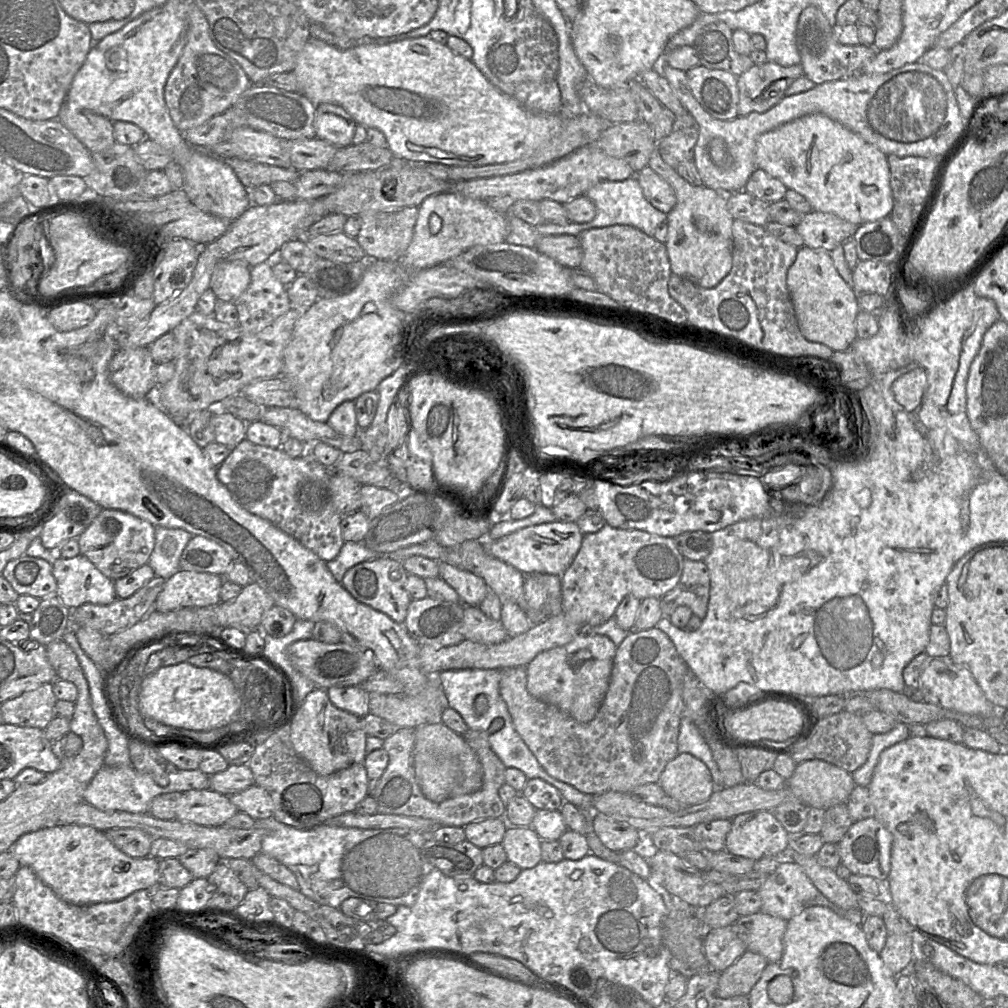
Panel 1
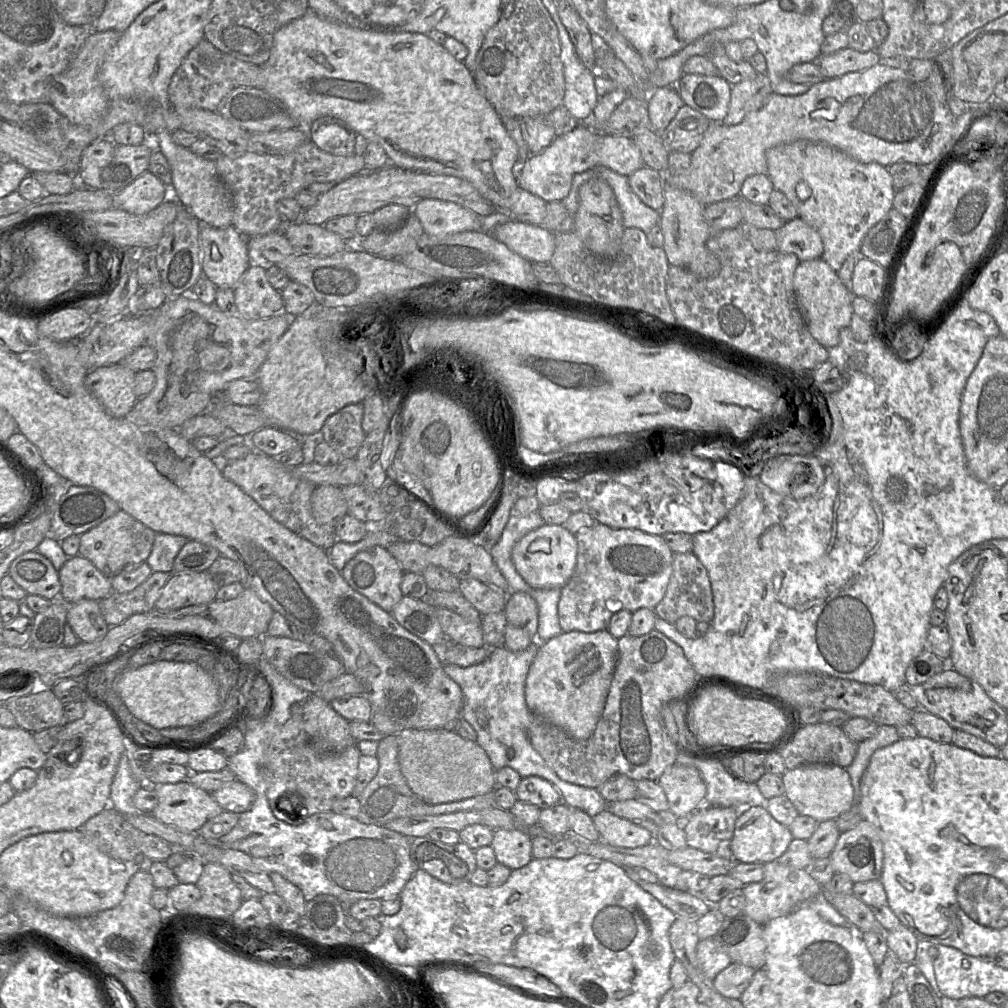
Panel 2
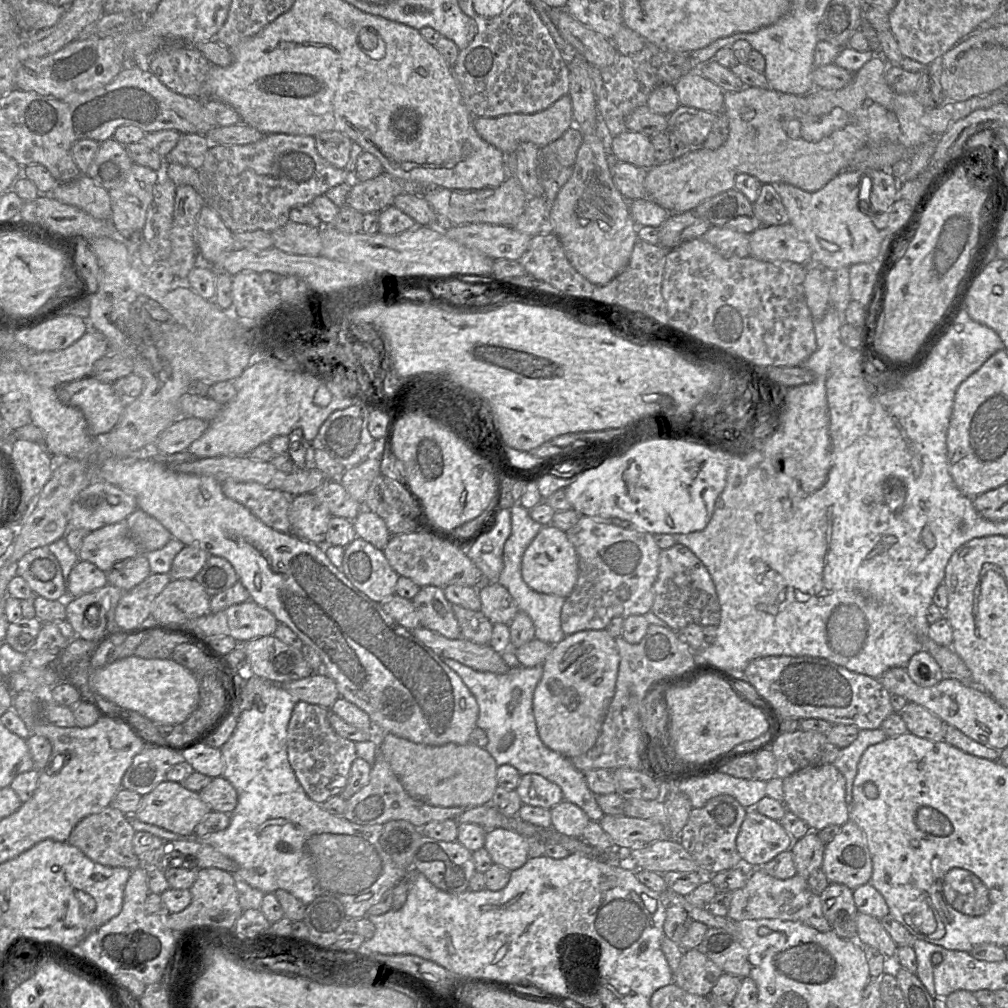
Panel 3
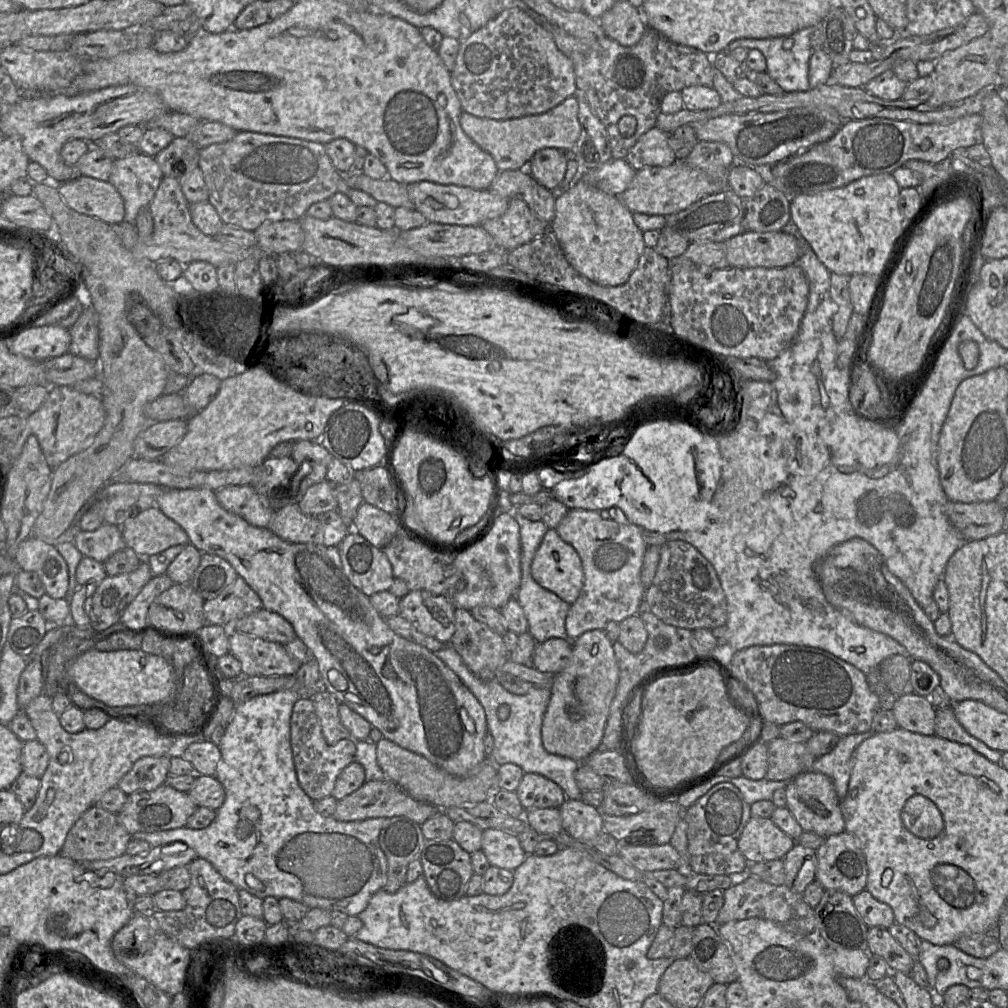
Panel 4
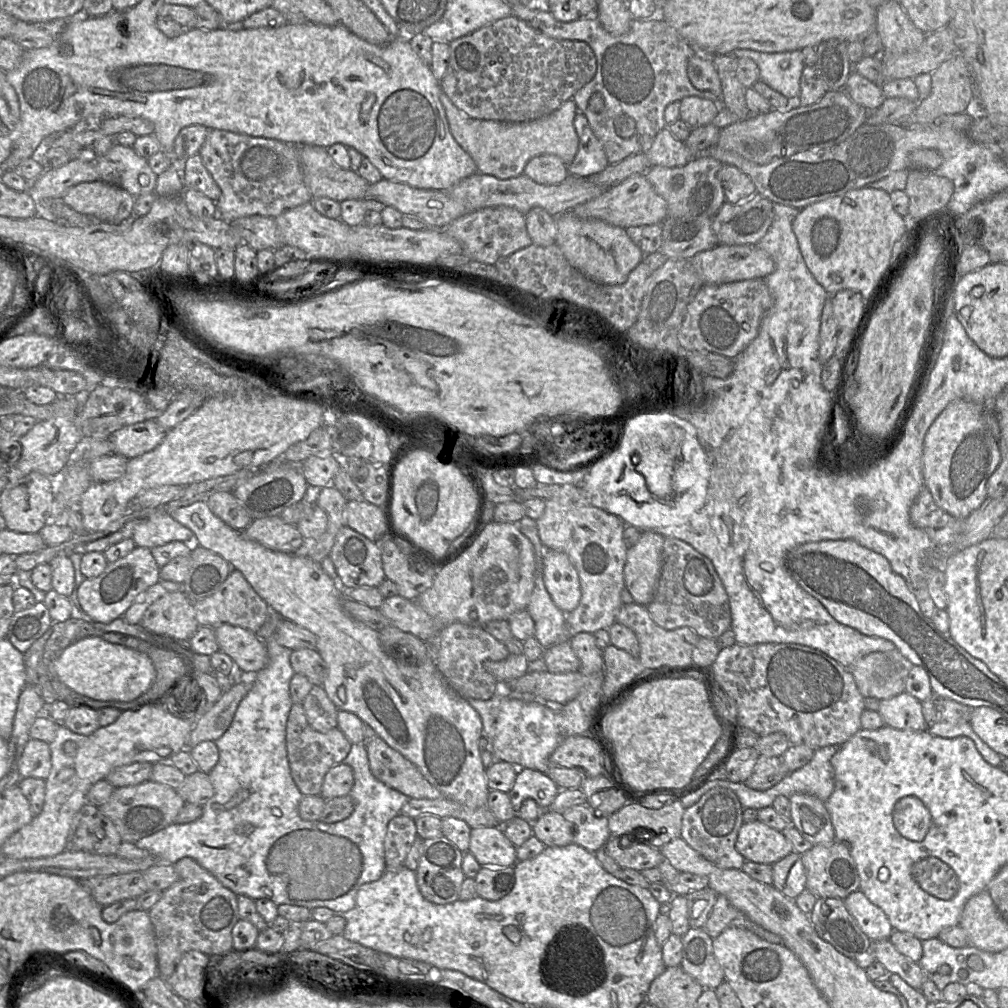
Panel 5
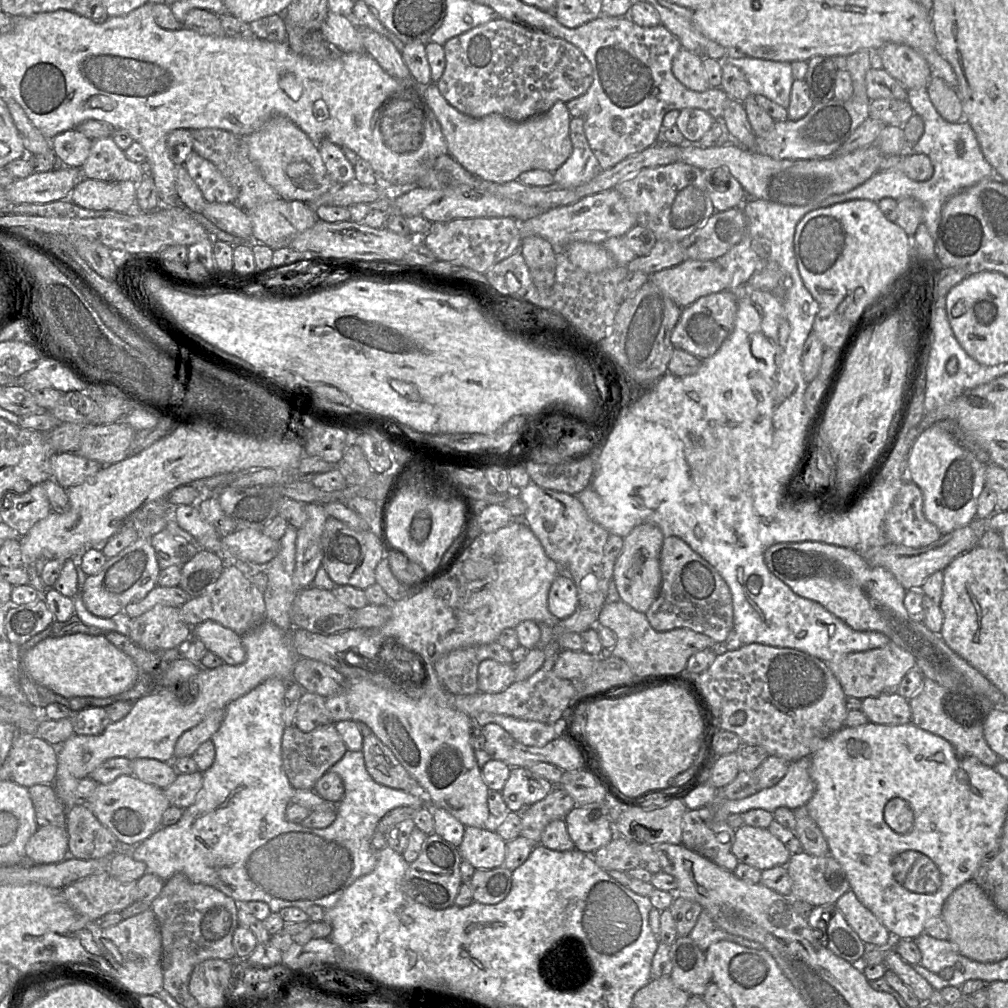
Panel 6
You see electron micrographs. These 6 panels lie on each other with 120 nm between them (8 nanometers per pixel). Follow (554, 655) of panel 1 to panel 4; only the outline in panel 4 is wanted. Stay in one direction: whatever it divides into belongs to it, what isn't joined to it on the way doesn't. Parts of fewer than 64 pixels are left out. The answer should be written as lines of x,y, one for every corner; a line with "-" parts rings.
603,630
584,632
571,641
572,653
568,664
554,674
541,736
547,752
583,762
598,750
602,741
610,705
616,694
619,667
613,644

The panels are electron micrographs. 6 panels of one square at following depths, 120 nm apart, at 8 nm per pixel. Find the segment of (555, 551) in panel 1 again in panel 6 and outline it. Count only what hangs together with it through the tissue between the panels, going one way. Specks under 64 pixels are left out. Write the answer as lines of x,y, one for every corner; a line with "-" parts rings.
564,572
558,575
552,582
548,593
548,609
558,620
568,618
578,608
577,588
569,573

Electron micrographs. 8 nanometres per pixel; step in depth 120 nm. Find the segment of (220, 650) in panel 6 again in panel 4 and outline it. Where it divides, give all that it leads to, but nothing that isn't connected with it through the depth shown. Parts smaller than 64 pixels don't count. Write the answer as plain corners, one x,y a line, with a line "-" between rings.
229,631
229,653
241,663
242,676
293,676
300,667
285,646
236,631

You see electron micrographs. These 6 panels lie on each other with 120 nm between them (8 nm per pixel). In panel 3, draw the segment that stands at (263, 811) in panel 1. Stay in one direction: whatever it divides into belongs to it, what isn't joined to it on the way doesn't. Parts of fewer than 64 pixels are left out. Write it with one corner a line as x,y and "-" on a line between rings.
223,776
212,778
199,792
201,800
212,811
231,814
237,806
238,794
233,785

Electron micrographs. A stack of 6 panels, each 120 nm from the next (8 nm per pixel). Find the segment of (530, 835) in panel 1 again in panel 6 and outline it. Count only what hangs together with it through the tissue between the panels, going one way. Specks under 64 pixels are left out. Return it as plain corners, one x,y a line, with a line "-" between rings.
492,825
485,828
468,826
458,849
462,859
476,869
494,869
503,867
506,843

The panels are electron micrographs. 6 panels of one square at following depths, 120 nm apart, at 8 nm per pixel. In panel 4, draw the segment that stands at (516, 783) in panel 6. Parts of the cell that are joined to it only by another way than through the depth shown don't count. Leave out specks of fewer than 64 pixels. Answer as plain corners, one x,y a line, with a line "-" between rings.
524,772
515,792
525,811
560,808
567,799
559,785
537,773

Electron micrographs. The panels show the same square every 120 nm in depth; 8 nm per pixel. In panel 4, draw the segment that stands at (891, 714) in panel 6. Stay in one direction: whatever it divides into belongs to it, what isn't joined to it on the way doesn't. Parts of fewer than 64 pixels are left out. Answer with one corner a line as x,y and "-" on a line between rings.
914,693
898,696
892,711
900,728
935,735
936,708
930,698

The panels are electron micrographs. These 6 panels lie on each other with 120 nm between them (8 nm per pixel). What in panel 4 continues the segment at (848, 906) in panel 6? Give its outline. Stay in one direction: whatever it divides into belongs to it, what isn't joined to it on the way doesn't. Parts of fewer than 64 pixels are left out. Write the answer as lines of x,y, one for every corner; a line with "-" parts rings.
866,889
854,895
852,900
857,913
867,927
888,929
895,923
890,906
875,899

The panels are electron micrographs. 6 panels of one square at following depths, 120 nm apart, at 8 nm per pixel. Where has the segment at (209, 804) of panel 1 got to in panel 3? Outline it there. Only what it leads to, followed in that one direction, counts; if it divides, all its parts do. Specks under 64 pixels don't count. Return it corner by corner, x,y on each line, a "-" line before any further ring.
165,780
142,796
139,809
133,815
142,822
164,828
181,837
190,837
195,836
196,826
211,811
201,800
199,793
186,789
181,783

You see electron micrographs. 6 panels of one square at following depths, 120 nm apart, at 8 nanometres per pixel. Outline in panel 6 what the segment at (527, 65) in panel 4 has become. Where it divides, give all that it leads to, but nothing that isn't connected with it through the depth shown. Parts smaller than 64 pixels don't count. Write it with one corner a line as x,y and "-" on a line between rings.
497,18
449,39
444,45
446,65
437,86
447,102
474,118
501,114
524,121
547,112
556,102
568,102
587,92
593,83
593,69
583,52
568,41

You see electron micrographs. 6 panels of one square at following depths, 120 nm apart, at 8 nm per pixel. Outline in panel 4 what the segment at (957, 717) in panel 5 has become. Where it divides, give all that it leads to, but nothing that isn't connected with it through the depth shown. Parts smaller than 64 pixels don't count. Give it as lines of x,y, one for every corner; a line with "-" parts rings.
949,703
936,707
935,734
950,741
969,745
993,763
999,763
1001,760
1002,752
991,749
963,728

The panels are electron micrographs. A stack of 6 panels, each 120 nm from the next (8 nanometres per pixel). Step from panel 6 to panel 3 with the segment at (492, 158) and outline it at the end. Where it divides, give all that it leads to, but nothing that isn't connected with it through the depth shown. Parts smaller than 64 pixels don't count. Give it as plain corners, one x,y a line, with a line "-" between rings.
567,94
539,112
505,114
498,117
473,117
472,123
483,140
501,150
505,155
515,152
523,142
532,142
541,148
560,138
573,125
572,100

